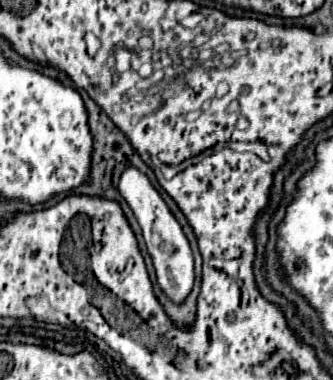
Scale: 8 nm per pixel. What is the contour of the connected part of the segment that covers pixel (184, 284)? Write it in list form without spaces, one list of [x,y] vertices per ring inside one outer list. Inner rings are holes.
[[[130,166],[130,168],[124,170],[124,174],[120,178],[120,184],[118,184],[118,190],[124,196],[124,200],[130,204],[130,208],[132,208],[132,212],[134,212],[140,228],[142,228],[148,252],[150,252],[154,268],[156,268],[158,284],[162,286],[162,290],[174,302],[182,302],[188,296],[188,292],[192,290],[192,284],[194,284],[192,250],[190,250],[188,238],[182,232],[182,226],[172,216],[172,212],[166,206],[166,202],[162,200],[162,196],[160,194],[152,194],[152,192],[158,192],[158,190],[150,184],[146,174],[142,174],[138,168]]]

